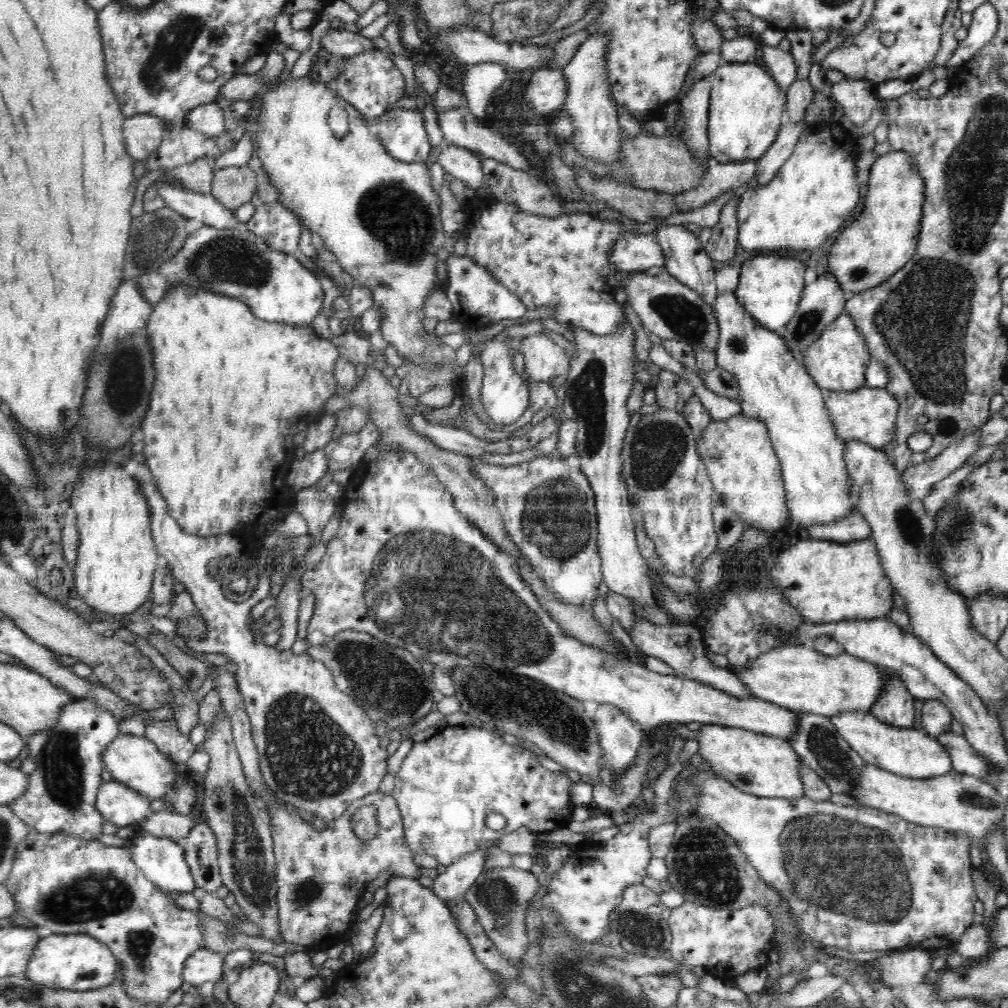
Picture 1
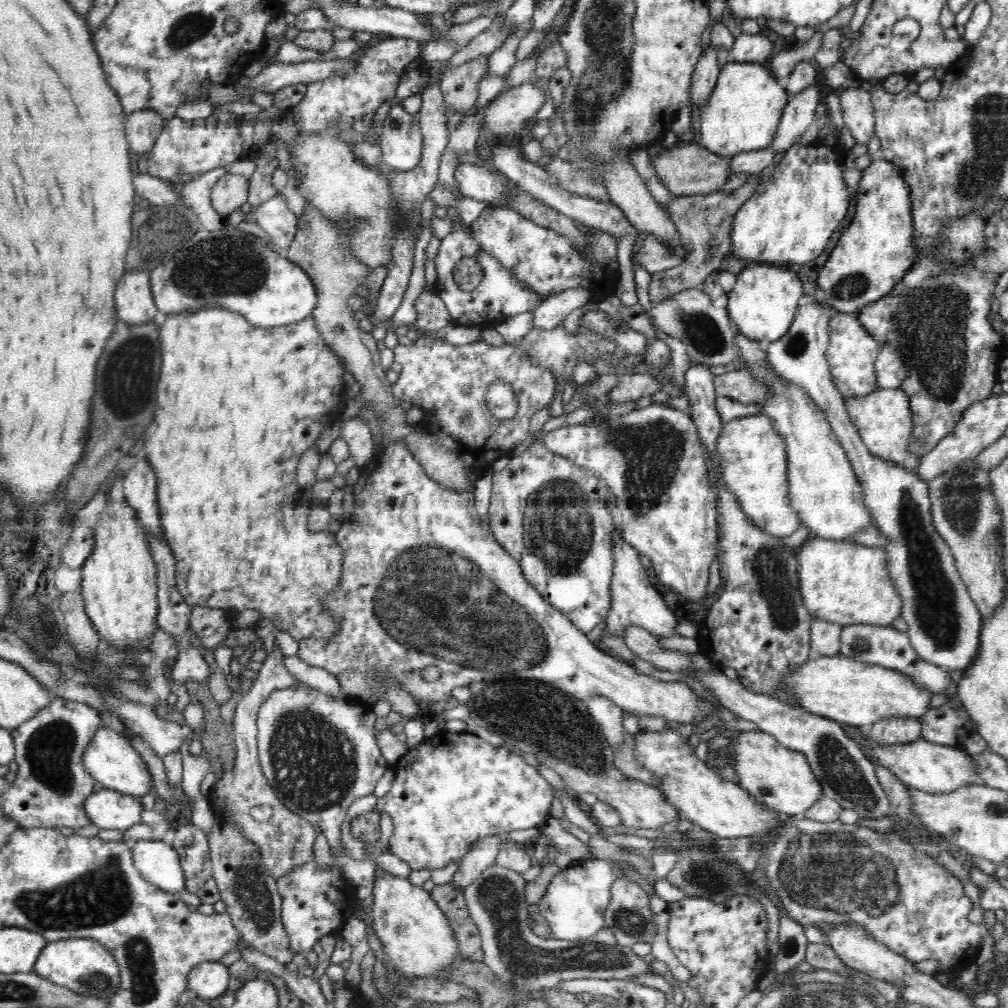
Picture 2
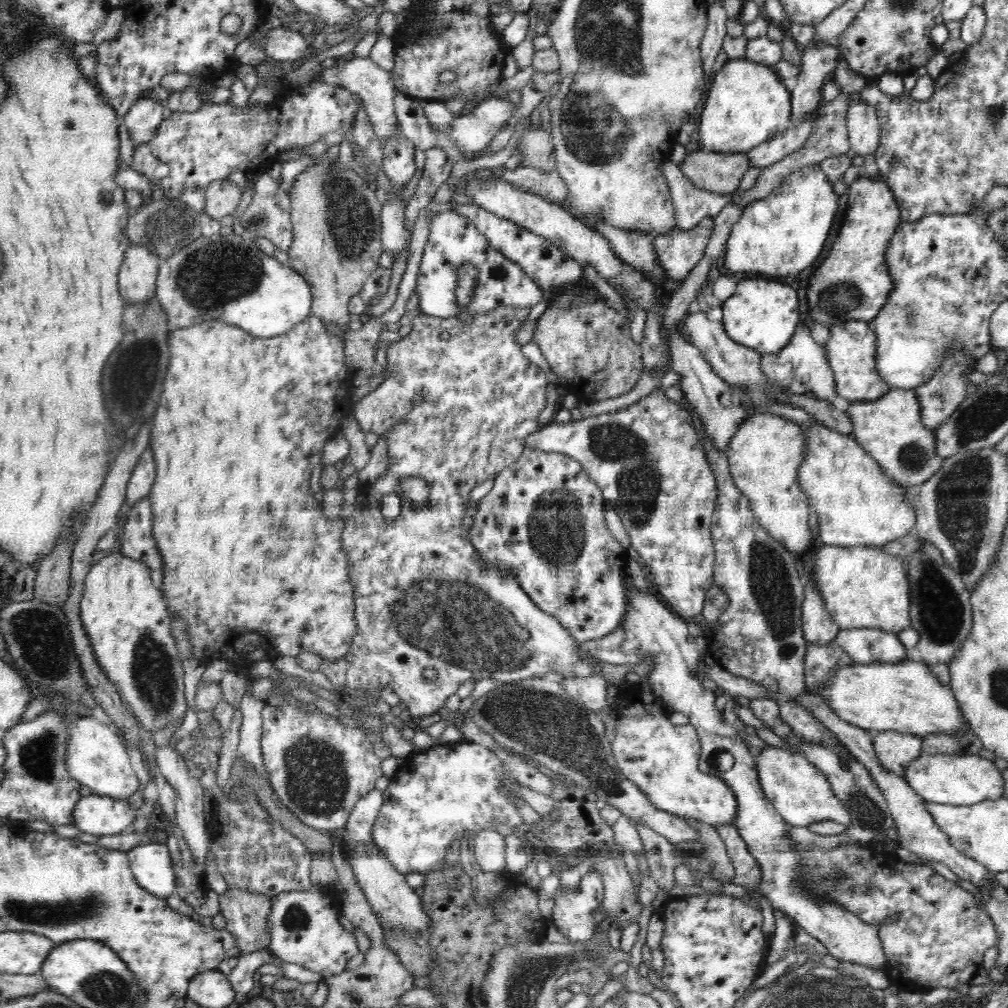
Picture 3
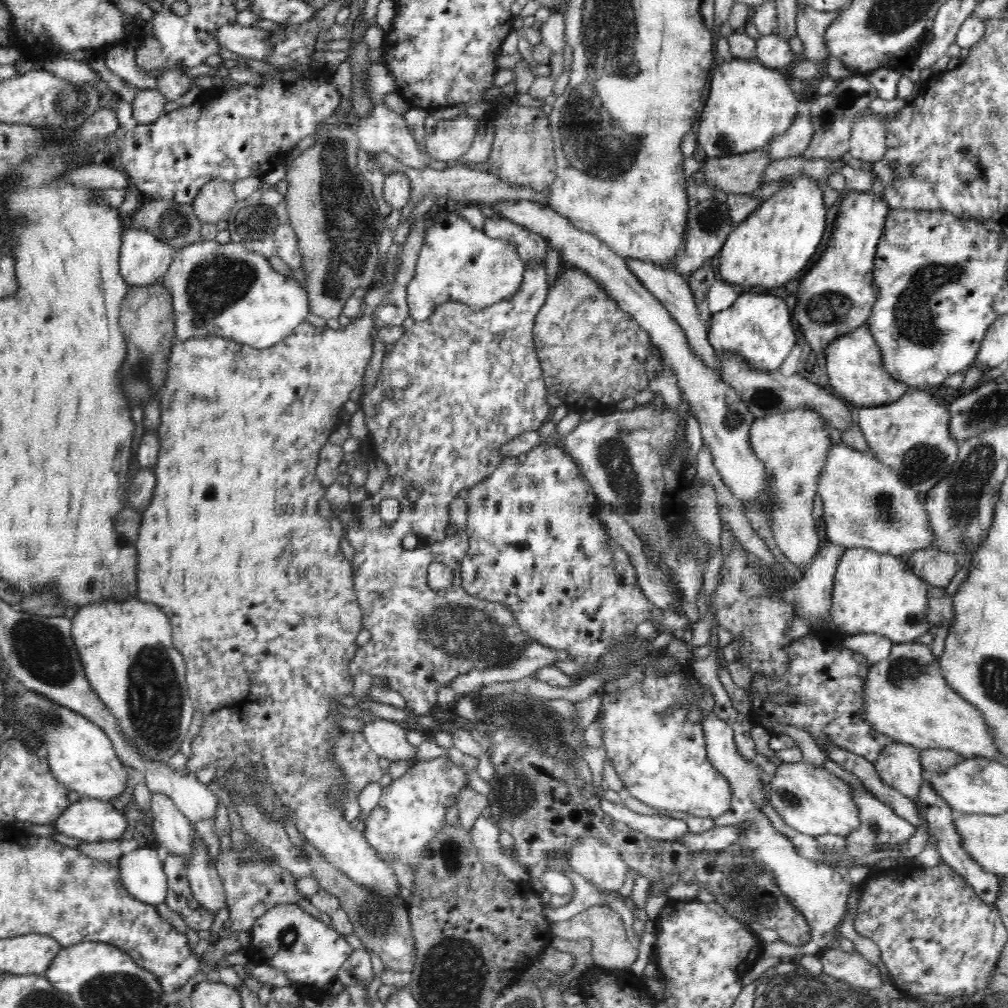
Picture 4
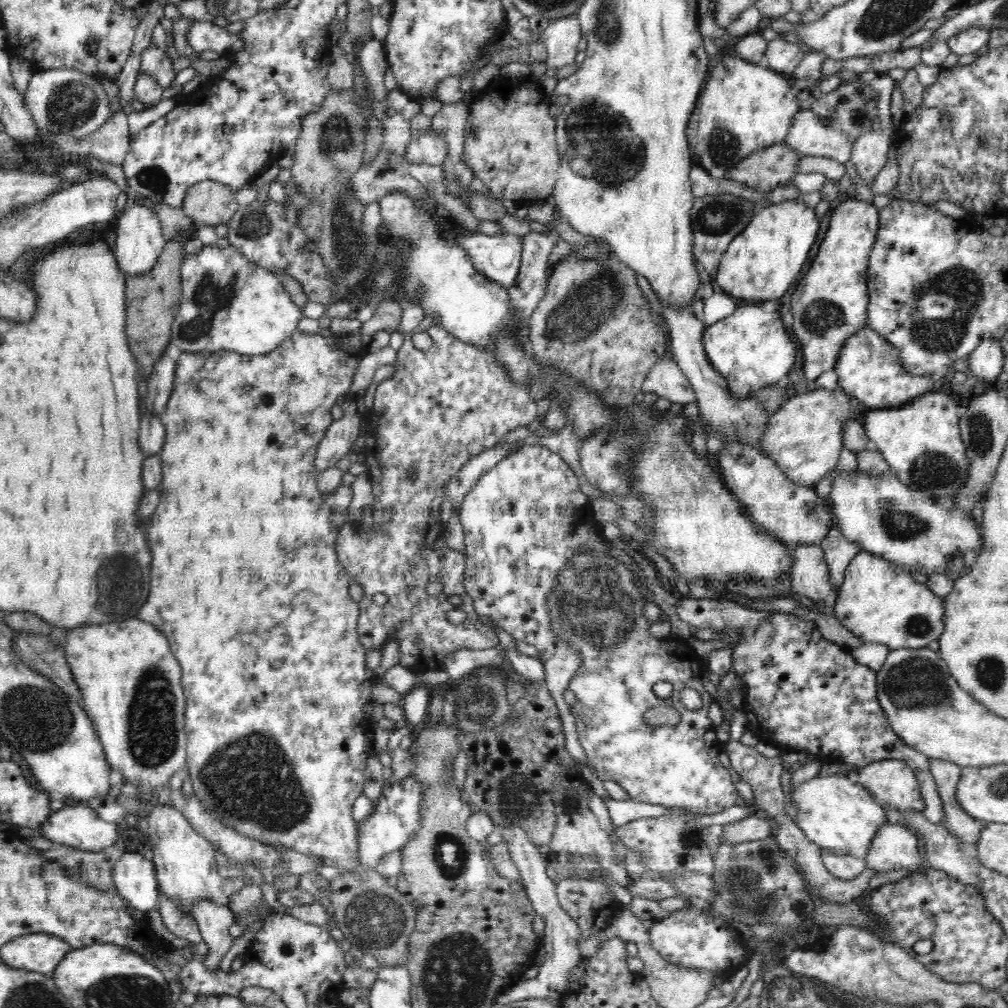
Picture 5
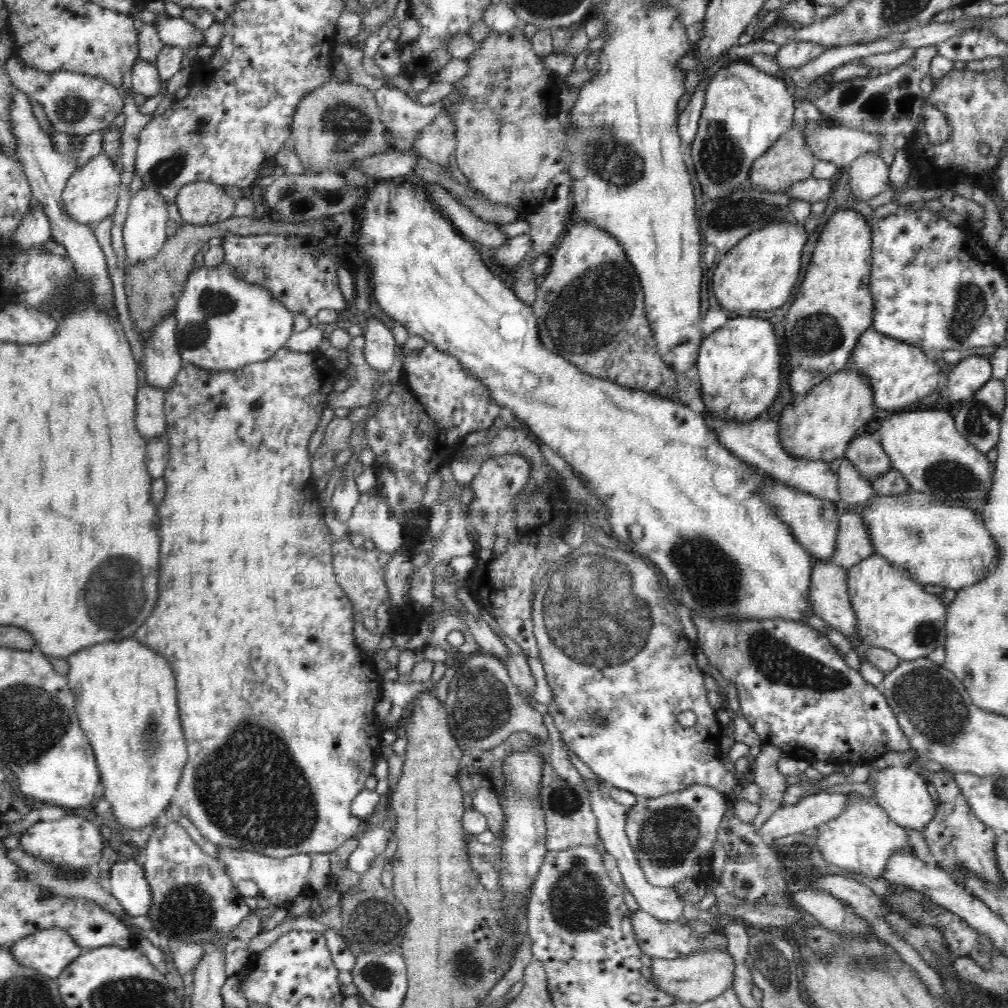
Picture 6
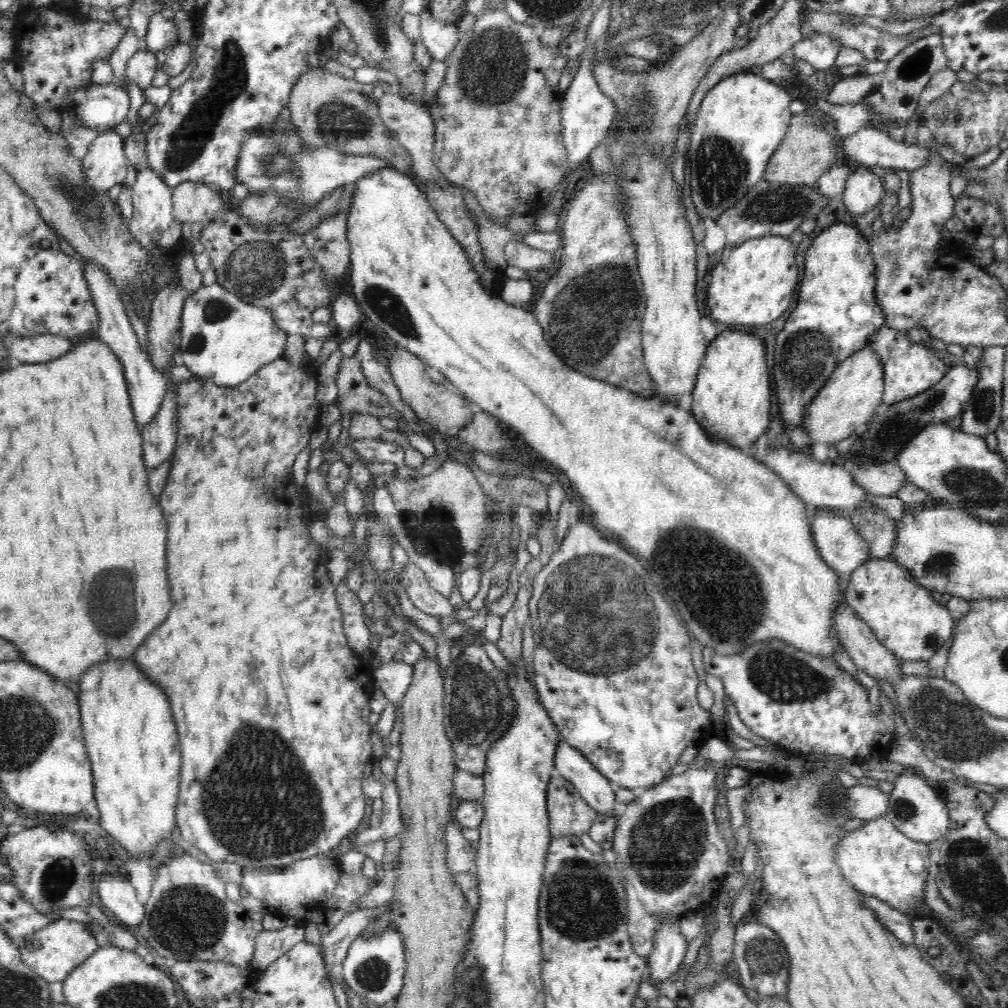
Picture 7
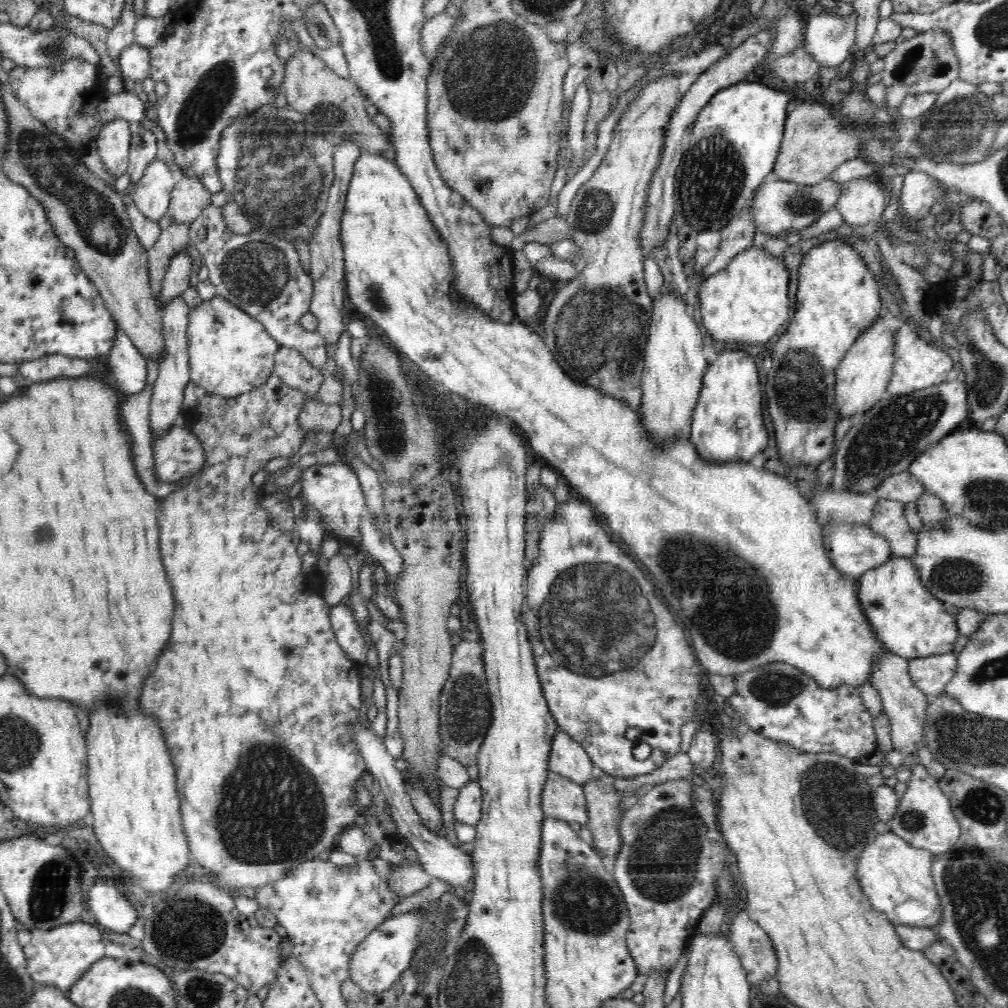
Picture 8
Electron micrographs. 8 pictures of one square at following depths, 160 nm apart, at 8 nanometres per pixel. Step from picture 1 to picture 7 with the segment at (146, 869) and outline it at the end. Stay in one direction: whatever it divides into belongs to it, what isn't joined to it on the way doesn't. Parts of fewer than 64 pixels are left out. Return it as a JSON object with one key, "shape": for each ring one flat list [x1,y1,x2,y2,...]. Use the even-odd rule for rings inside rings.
{"shape":[[127,876,98,880,97,898,106,913,116,918,122,926,141,924,145,919,145,907,136,899,136,890]]}

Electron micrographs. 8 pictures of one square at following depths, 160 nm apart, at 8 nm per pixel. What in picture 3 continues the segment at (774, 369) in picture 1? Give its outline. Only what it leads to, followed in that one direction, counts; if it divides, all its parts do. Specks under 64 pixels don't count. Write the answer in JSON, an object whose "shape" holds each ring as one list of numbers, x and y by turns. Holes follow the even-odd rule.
{"shape":[[817,421,807,432,806,458,798,483,817,516,820,540,828,546,880,547,914,533,917,511,906,501,902,487,886,477,882,467,852,437,834,432]]}

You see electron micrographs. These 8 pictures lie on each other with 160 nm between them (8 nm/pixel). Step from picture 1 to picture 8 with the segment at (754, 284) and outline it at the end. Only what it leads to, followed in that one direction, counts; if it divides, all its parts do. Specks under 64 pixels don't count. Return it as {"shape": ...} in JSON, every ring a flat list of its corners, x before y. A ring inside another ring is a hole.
{"shape":[[728,346,720,353,703,378,689,429,690,443,704,460,750,462,768,444,758,368,748,356,750,349,746,346]]}

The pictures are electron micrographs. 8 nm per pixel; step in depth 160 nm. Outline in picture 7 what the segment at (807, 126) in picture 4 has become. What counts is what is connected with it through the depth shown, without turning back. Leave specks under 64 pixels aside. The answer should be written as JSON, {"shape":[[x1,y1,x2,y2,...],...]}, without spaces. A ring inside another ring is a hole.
{"shape":[[862,128,850,136,842,136,840,147,861,166,881,166,913,171,928,164,928,148,892,140,886,133]]}

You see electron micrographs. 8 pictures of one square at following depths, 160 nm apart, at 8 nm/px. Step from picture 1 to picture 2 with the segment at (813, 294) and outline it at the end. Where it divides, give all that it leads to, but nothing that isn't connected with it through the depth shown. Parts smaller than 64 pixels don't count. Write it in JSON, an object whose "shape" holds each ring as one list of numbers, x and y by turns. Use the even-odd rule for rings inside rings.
{"shape":[[812,302,800,308,788,333,781,340,768,344,768,367,776,377,785,378,785,382,801,386,810,395,816,406,825,412,832,431,841,441,848,460,852,463,852,469,855,470,856,478,862,485,864,506,868,507,873,524,880,529,880,532,884,533,884,536,888,537,888,546,884,546,886,561,888,561,892,583,902,599,901,617,908,625,906,633,914,650,926,662,942,666,949,671,961,670,964,672,968,666,974,663,973,660,978,654,979,638,983,626,982,615,969,595,966,585,960,579,951,549,941,535,936,532,933,525,927,482,902,466,870,454,858,430,850,421,846,405,844,405,845,398,834,385,831,369,826,359,826,350,829,346,829,320,835,314,836,312,832,309,824,307,824,302,821,304]]}

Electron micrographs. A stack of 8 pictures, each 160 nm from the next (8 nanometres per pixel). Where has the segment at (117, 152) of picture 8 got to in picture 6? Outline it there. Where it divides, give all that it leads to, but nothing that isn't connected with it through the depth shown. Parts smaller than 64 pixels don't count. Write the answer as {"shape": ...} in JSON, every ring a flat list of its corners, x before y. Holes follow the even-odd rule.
{"shape":[[100,151,84,166,76,169,67,180,62,193,64,212,82,224,96,223,112,215,116,208,116,202,118,202,118,196,122,192,120,172,121,169,116,168,112,157,108,157,106,153]]}

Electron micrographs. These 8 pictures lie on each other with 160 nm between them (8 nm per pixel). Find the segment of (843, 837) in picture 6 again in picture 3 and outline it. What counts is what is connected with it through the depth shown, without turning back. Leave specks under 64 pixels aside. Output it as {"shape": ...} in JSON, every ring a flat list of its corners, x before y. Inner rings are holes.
{"shape":[[768,745,756,757,756,768,766,799,788,825,807,827,814,822,834,821,848,827,851,823,850,814,836,798,827,775,814,766,804,754]]}

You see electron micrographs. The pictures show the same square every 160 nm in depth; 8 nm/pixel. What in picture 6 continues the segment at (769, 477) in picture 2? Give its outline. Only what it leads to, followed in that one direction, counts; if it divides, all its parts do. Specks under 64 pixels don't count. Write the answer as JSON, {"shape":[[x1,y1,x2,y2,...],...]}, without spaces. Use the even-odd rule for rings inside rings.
{"shape":[[847,367,841,372,832,374,814,386,810,392,798,397,796,401,787,405,782,411,780,420,777,422,779,428,779,438,784,451,788,451,796,459,808,461,832,462,835,459,844,458,848,445,863,430,863,426,869,420,873,420,874,412,874,393,868,377,860,372,855,372,853,368],[814,558,812,562,812,584,808,601,816,614,836,632,844,634,847,640,860,639,856,627,856,615,848,594,848,571,833,562,822,562]]}

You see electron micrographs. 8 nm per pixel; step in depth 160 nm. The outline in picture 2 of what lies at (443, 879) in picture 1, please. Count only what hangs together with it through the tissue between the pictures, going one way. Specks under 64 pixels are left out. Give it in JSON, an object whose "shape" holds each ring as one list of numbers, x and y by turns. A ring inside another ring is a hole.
{"shape":[[498,835,482,838,473,848,458,861,458,870,455,872,450,885,460,889,470,886,484,870,496,862,501,840]]}

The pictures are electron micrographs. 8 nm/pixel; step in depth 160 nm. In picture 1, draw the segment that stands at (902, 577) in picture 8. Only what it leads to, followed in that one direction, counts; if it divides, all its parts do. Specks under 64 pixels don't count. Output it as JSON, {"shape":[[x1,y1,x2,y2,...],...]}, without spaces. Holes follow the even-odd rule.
{"shape":[[872,538,840,543,824,539,798,541,787,549,779,549,771,559,770,576,774,585,782,589,786,601,810,623,870,620,888,618,894,609,894,589,879,561,879,552]]}

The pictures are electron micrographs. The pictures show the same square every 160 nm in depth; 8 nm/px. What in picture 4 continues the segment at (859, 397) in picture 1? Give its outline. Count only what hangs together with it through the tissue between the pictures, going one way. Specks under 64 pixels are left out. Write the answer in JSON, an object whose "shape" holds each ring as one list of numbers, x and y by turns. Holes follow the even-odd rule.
{"shape":[[912,388,894,402,880,406,861,406,858,412,858,424,872,455,889,466,904,484,912,487,921,495,932,490,942,478,946,478,956,462,960,443,951,436,949,399,944,401,930,390]]}

